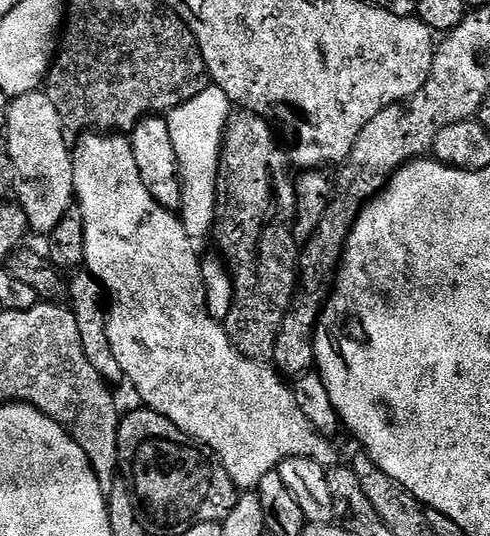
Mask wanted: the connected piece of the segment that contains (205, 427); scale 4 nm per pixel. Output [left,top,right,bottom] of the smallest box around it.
[73,133,339,489]

